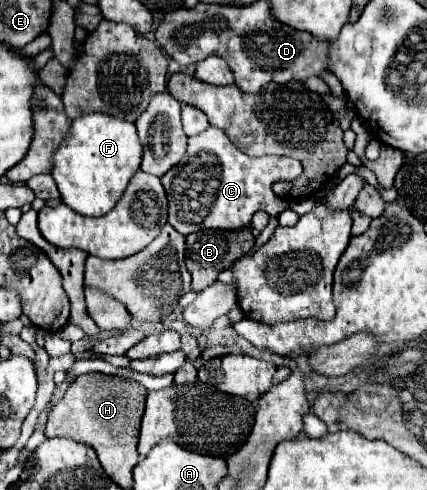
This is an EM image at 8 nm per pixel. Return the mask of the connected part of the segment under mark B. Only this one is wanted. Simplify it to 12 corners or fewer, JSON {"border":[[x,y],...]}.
{"border":[[252,228],[186,236],[196,292],[254,246]]}

